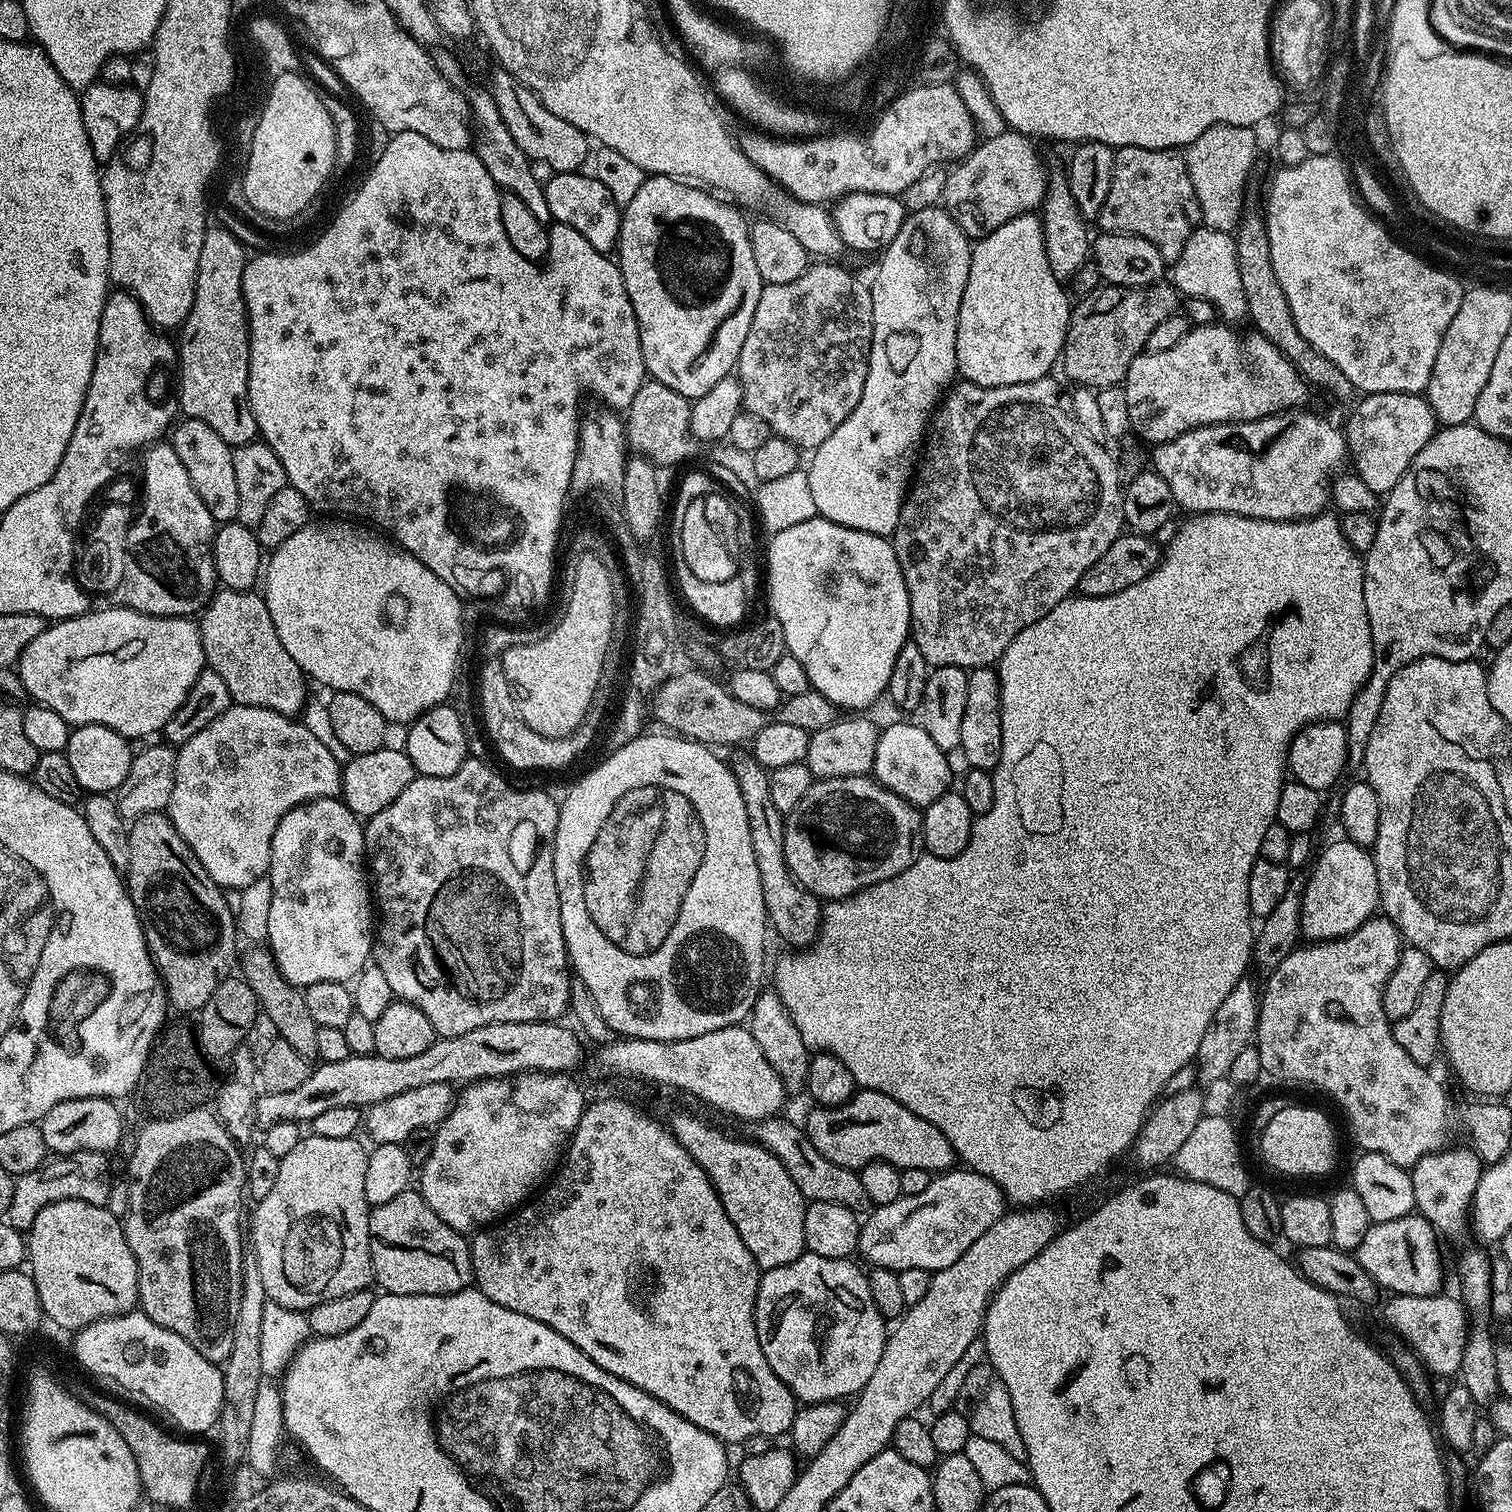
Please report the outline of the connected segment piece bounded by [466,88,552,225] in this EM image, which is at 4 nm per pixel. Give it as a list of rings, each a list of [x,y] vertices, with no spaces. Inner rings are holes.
[[[472,88],[467,90],[466,97],[471,108],[470,116],[474,121],[476,157],[482,162],[482,166],[486,166],[486,170],[490,174],[490,178],[494,178],[497,188],[514,194],[522,202],[526,202],[530,214],[534,214],[534,218],[538,218],[538,222],[547,225],[552,220],[552,215],[550,206],[546,206],[546,194],[541,177],[538,178],[532,173],[533,161],[529,160],[528,155],[522,150],[518,150],[518,142],[514,142],[510,130],[506,130],[506,122],[502,122],[502,118],[498,114],[498,106],[494,102],[491,91],[484,89],[483,92],[480,88]]]

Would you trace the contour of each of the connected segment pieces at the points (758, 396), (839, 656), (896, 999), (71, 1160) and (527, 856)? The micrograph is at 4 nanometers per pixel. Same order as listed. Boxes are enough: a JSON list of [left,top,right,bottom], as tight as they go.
[[734,262,872,450],[766,518,912,710],[770,512,1374,1206],[6,1152,114,1230],[364,758,574,1037]]

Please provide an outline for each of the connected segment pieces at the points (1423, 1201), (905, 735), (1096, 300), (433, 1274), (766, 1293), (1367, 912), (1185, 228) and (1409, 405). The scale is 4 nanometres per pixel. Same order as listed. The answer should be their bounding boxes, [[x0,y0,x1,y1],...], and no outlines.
[[1410,1147,1482,1236],[872,723,953,810],[1062,282,1182,390],[368,1190,473,1296],[754,1250,889,1404],[1300,838,1380,942],[1098,146,1202,266],[1346,392,1438,494]]

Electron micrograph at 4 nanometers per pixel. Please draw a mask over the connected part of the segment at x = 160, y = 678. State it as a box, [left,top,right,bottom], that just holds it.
[18,607,206,738]

